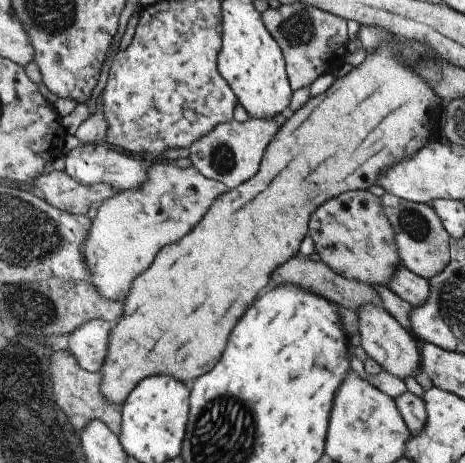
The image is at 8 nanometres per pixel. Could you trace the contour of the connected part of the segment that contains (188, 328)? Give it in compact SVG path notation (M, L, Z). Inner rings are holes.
M396 39L393 42L389 42L389 44L381 44L379 48L373 48L373 54L367 54L363 63L357 67L353 67L345 76L335 78L331 87L324 93L311 97L299 110L287 116L285 122L283 122L283 126L279 128L277 134L273 136L273 140L267 145L257 176L253 176L249 182L237 186L235 190L226 192L223 196L218 196L211 205L211 208L209 208L209 212L205 214L205 218L201 220L201 224L196 224L197 228L193 227L192 231L183 240L179 240L177 244L168 244L159 251L159 254L155 257L155 262L133 280L131 292L129 292L129 296L125 300L123 316L121 316L119 322L116 322L117 326L112 326L111 332L109 332L107 358L105 358L105 364L103 364L103 368L100 370L101 374L103 374L103 378L101 378L101 394L107 398L109 404L122 405L127 400L129 392L137 384L140 384L143 378L153 376L153 374L171 376L177 382L189 384L189 388L191 388L191 382L195 378L203 376L205 372L209 372L213 368L213 364L217 364L217 360L219 360L219 356L221 356L221 352L223 352L223 348L227 344L227 338L229 338L233 326L237 324L237 320L241 318L241 314L245 312L245 308L253 302L253 298L257 296L257 292L269 282L271 272L277 266L281 266L283 262L287 262L289 258L300 254L301 242L308 235L307 222L309 222L309 216L314 213L314 210L319 208L320 204L339 196L341 193L368 189L373 185L377 185L377 176L383 170L387 170L389 166L393 166L393 164L397 164L397 162L401 162L405 158L413 158L415 154L419 154L419 150L425 144L431 144L431 142L440 140L441 122L439 120L441 118L441 105L444 101L433 92L433 88L427 84L427 80L423 80L407 64L407 62L417 62L417 60L427 60L427 58L435 60L435 58L439 58L439 54L435 50L431 50L429 46L413 40L405 39L402 41L401 39Z

